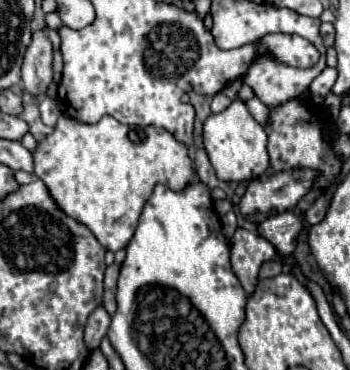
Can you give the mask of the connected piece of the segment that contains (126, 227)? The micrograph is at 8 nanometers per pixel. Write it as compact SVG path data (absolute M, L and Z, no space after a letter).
M60 116L54 132L42 142L38 142L34 162L34 174L48 186L56 204L70 218L86 224L94 232L98 242L112 252L126 248L126 244L134 236L138 216L158 182L164 182L170 190L178 192L184 190L194 176L194 166L192 158L188 156L188 148L178 142L170 132L158 130L154 126L126 126L114 120L112 116L104 116L96 124L82 124L70 116Z

